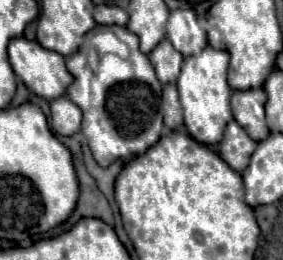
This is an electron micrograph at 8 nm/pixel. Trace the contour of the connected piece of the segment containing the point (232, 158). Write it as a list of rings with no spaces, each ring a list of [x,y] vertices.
[[[232,120],[226,126],[224,140],[220,142],[220,156],[230,168],[242,172],[248,166],[250,154],[256,150],[256,142]]]

